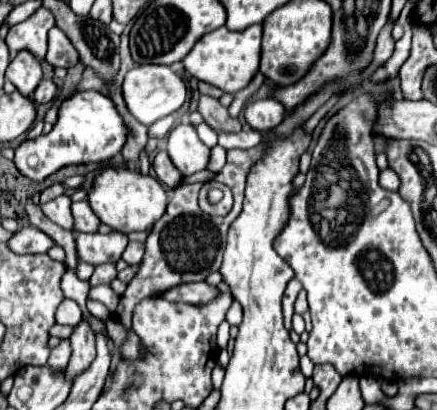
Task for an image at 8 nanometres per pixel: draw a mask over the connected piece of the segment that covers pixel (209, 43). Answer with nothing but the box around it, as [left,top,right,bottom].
[182,25,262,93]

